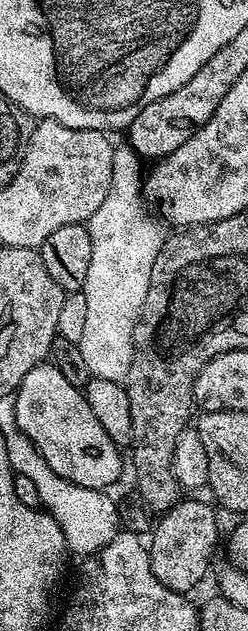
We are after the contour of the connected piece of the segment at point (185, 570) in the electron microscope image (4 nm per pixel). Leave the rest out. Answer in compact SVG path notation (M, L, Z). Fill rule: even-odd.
M180 499L168 513L158 518L149 537L149 552L153 575L157 575L166 589L184 595L190 594L190 589L197 588L199 580L206 575L207 568L211 565L211 556L215 553L215 544L219 541L216 506L211 505L206 505L203 501Z

